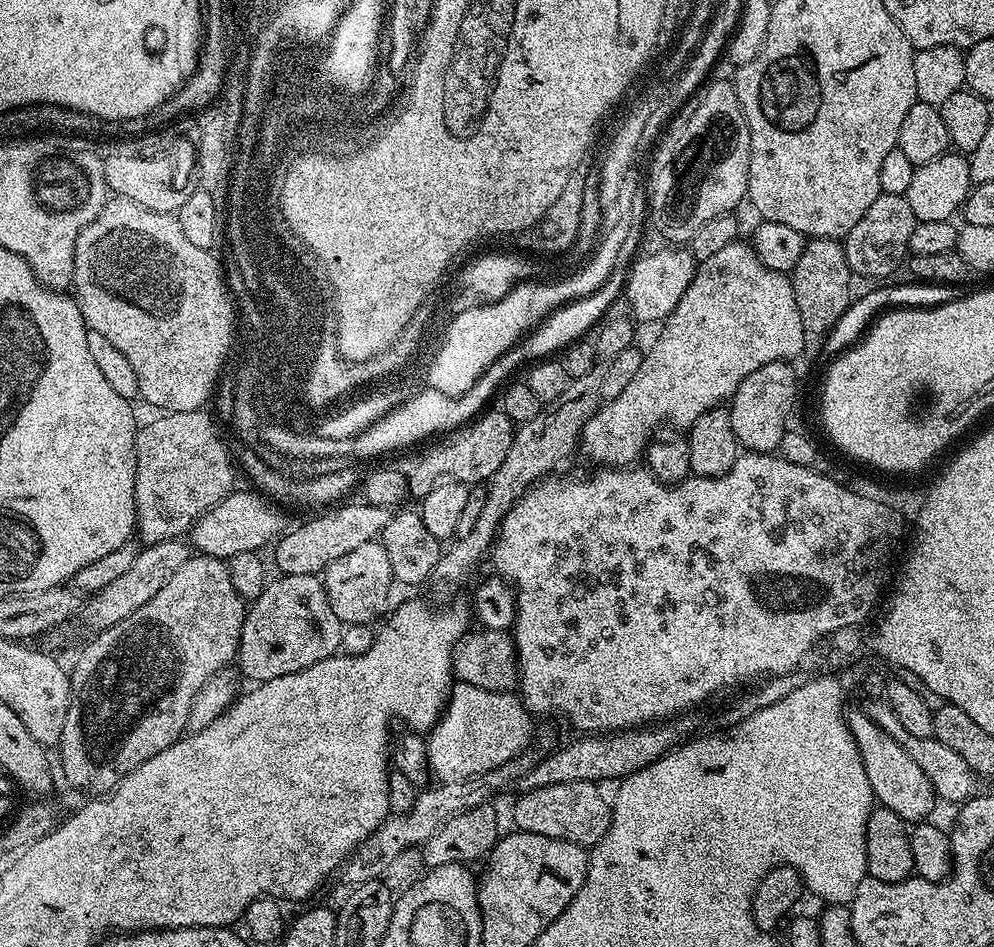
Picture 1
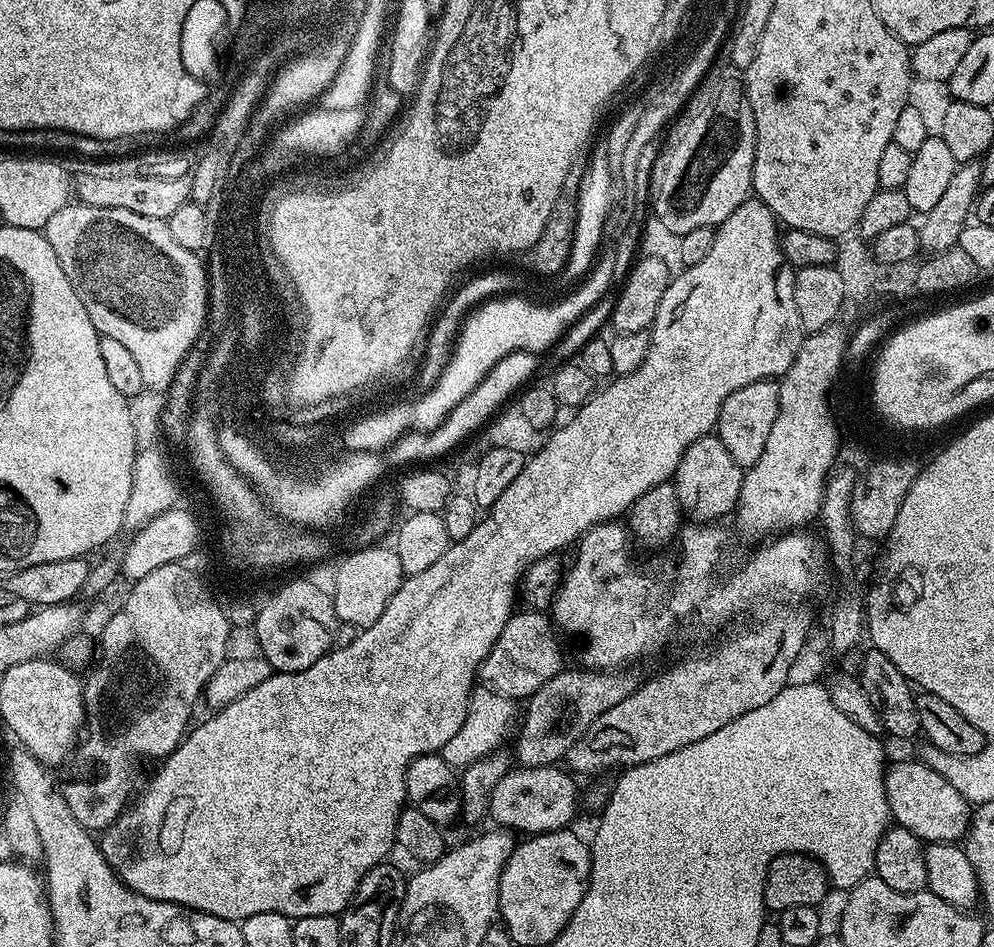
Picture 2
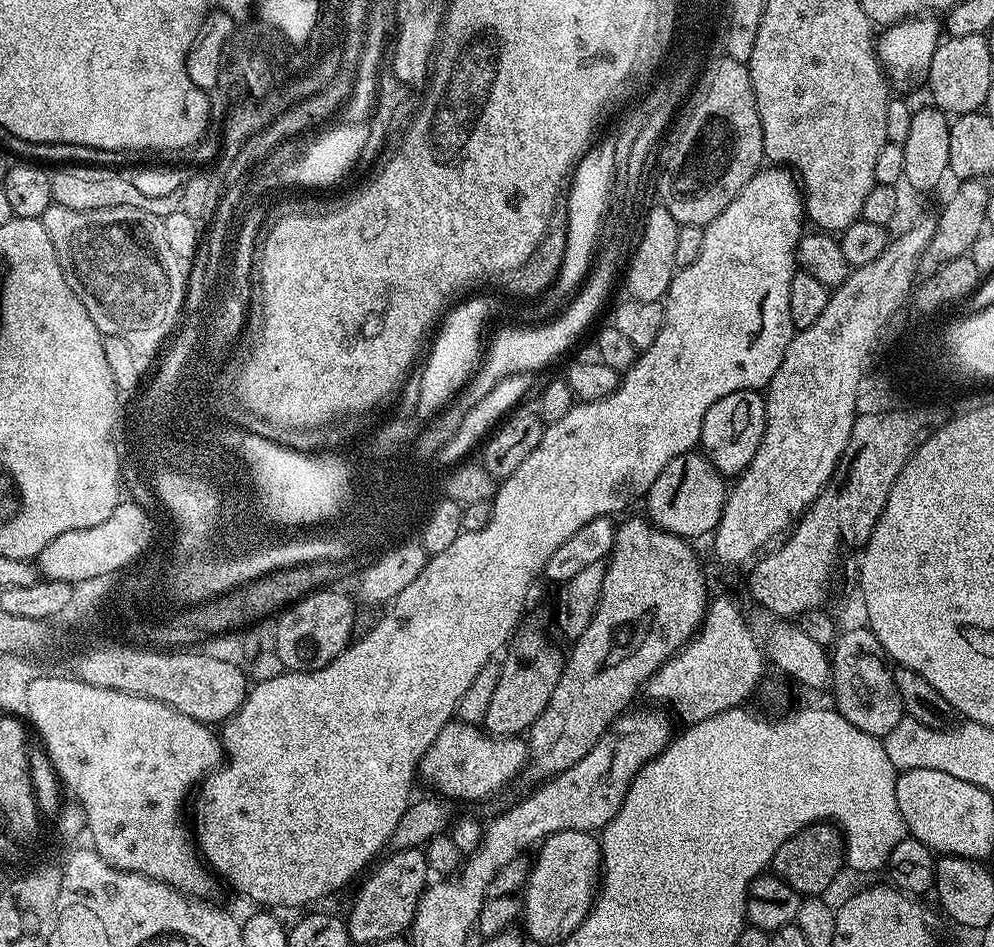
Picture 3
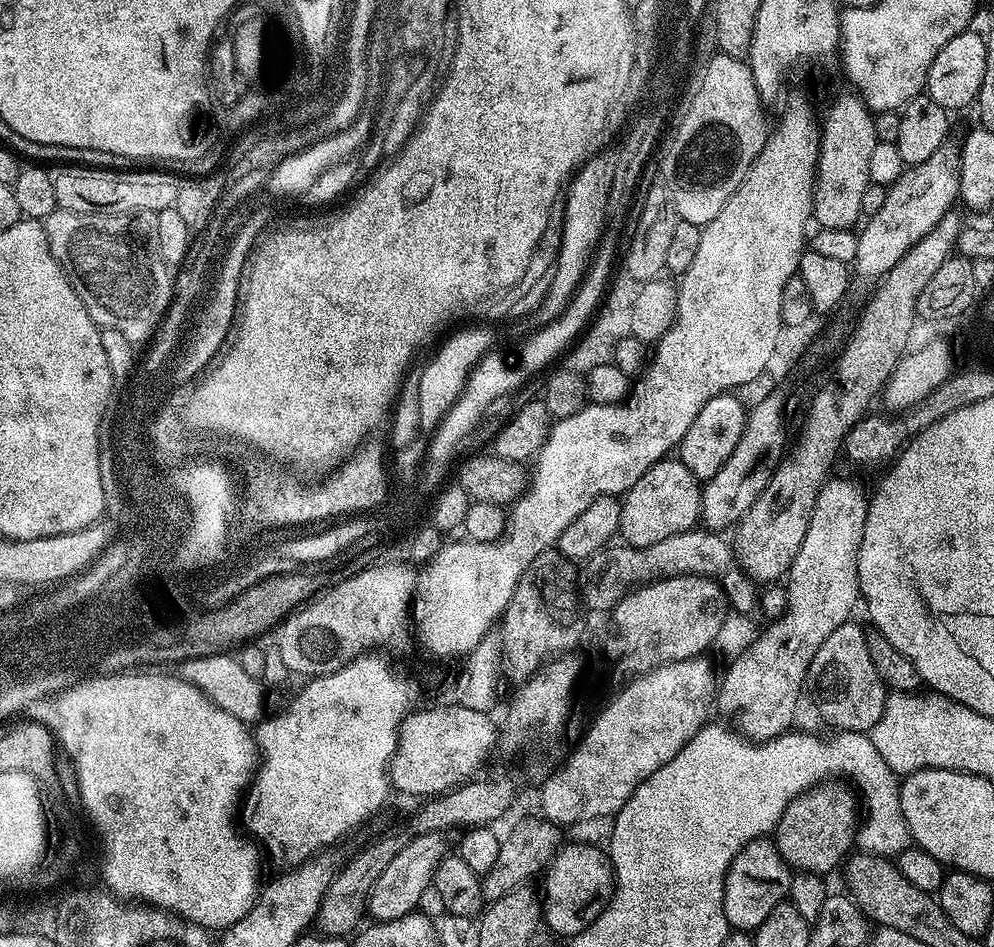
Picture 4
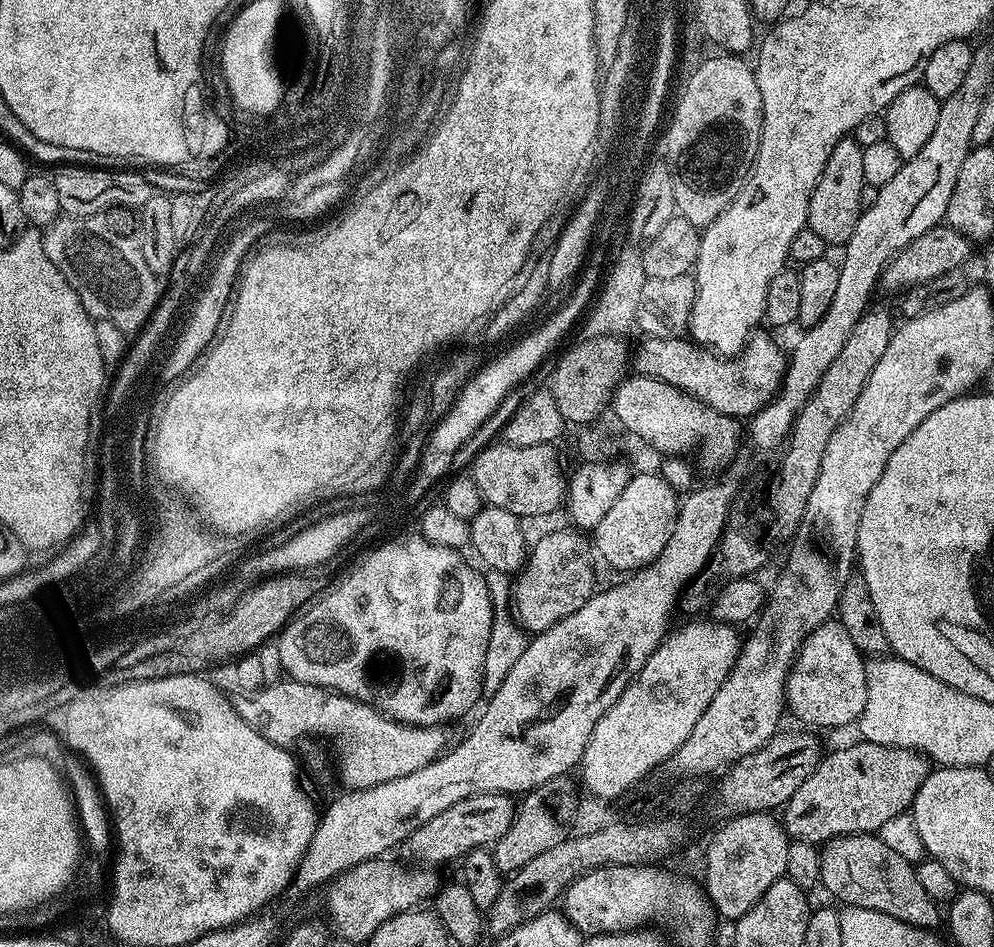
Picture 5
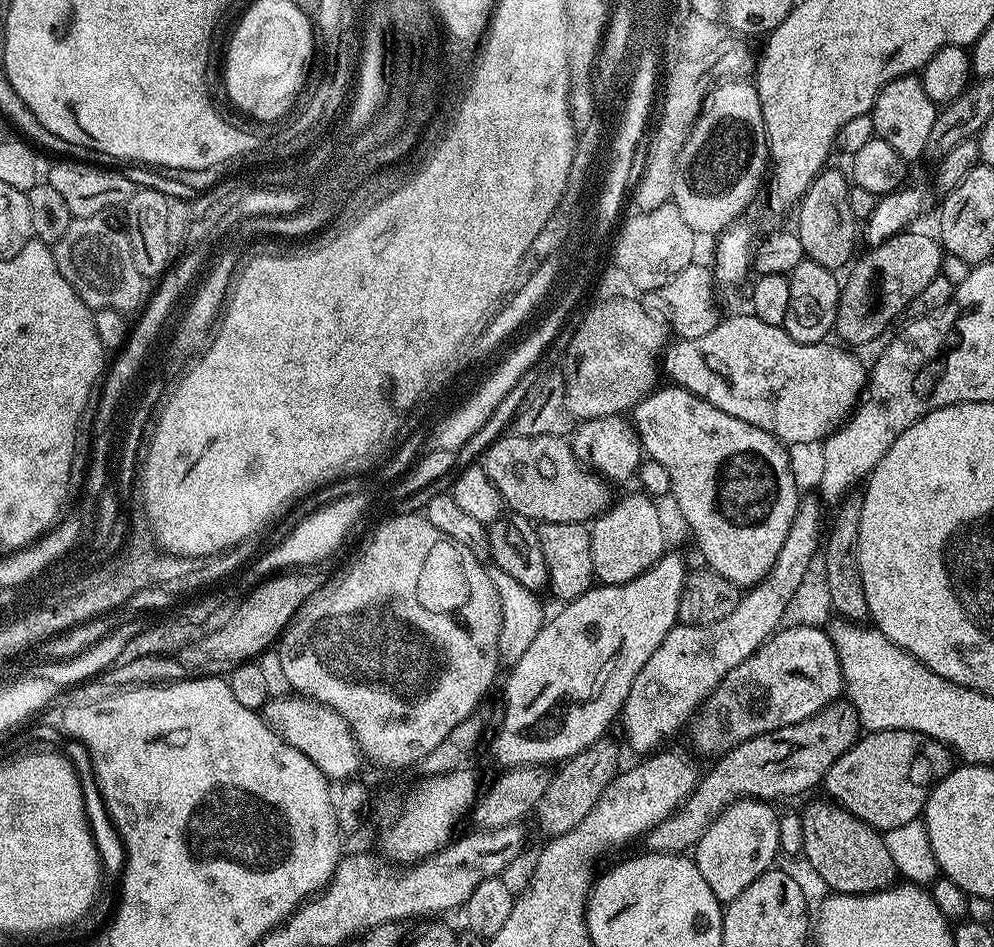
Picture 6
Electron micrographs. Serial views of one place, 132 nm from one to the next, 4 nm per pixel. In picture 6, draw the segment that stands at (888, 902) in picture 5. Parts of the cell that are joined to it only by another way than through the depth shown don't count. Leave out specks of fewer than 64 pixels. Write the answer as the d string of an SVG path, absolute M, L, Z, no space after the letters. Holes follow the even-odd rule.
M828 798L823 799L806 805L800 812L804 835L803 859L808 859L809 866L820 875L821 882L828 887L828 890L836 894L845 892L861 896L864 892L878 892L882 888L889 887L893 883L892 876L897 875L897 870L893 860L890 859L890 850L886 850L883 835L866 822L859 820L854 814L841 808L839 803Z

